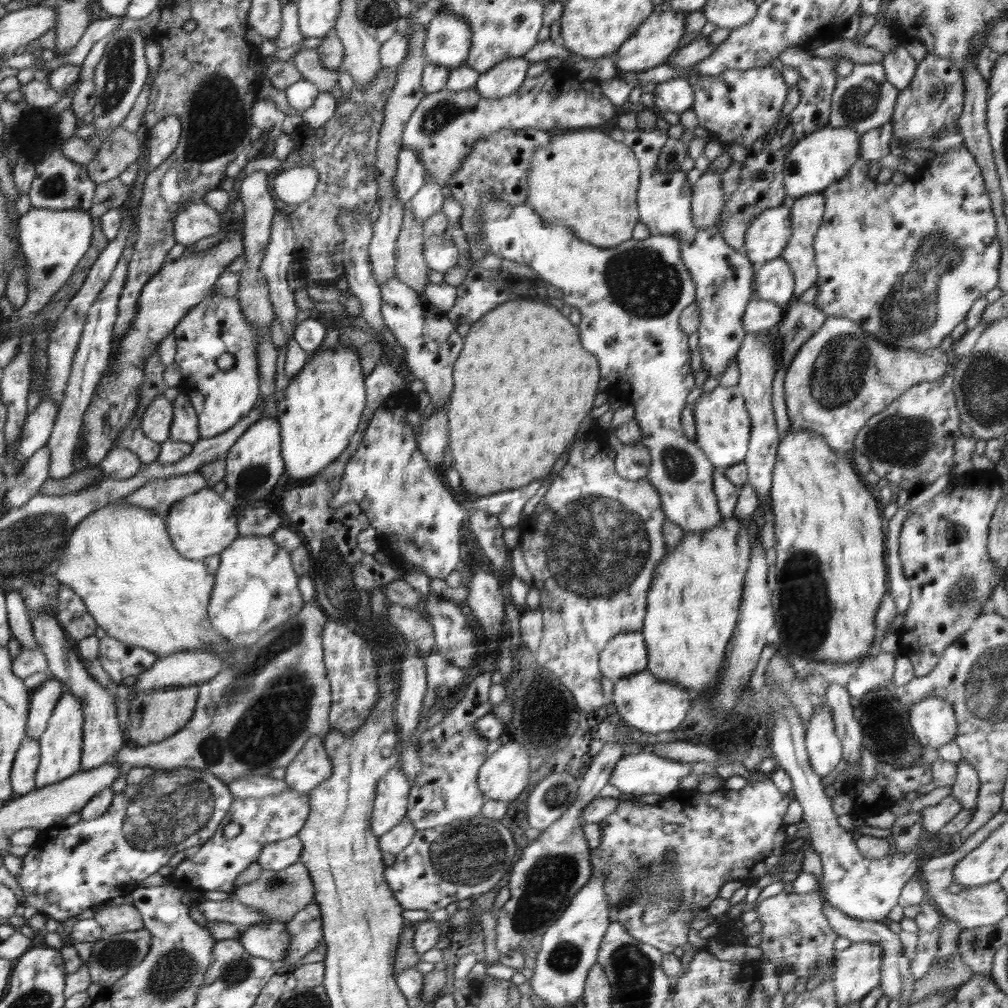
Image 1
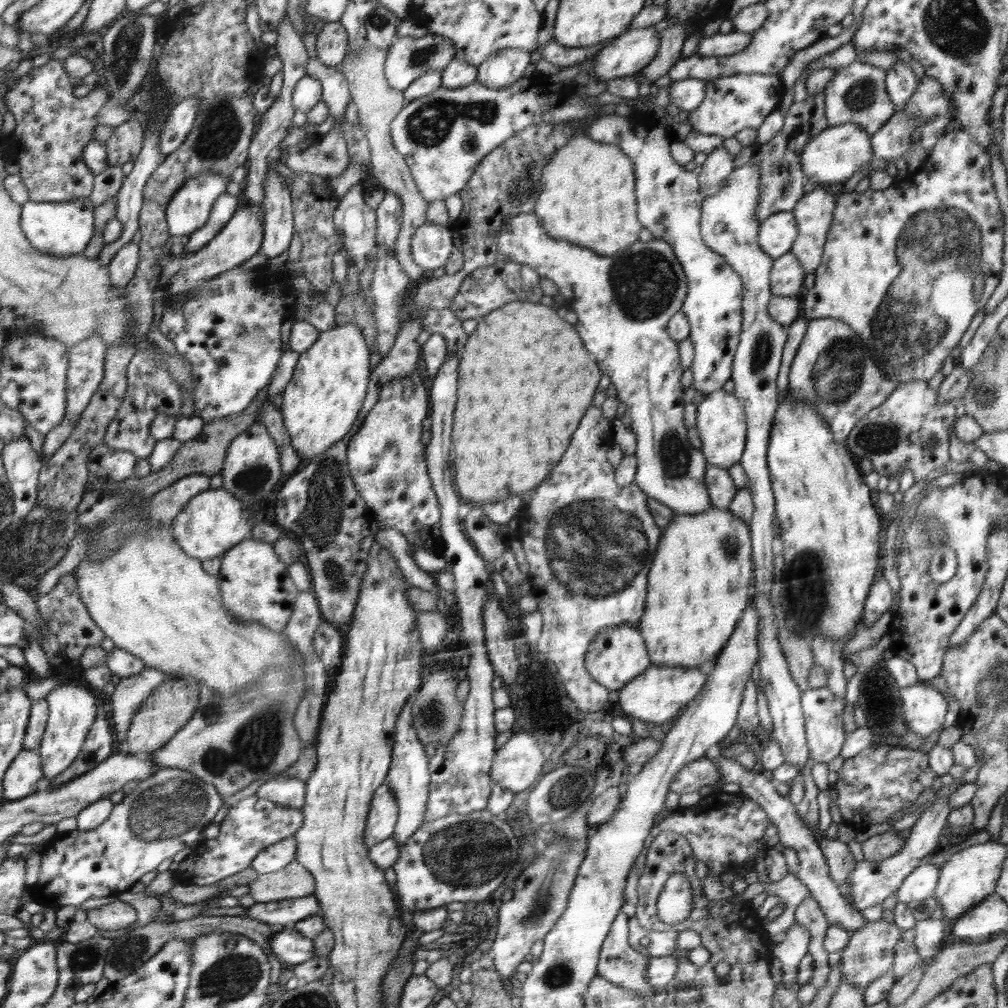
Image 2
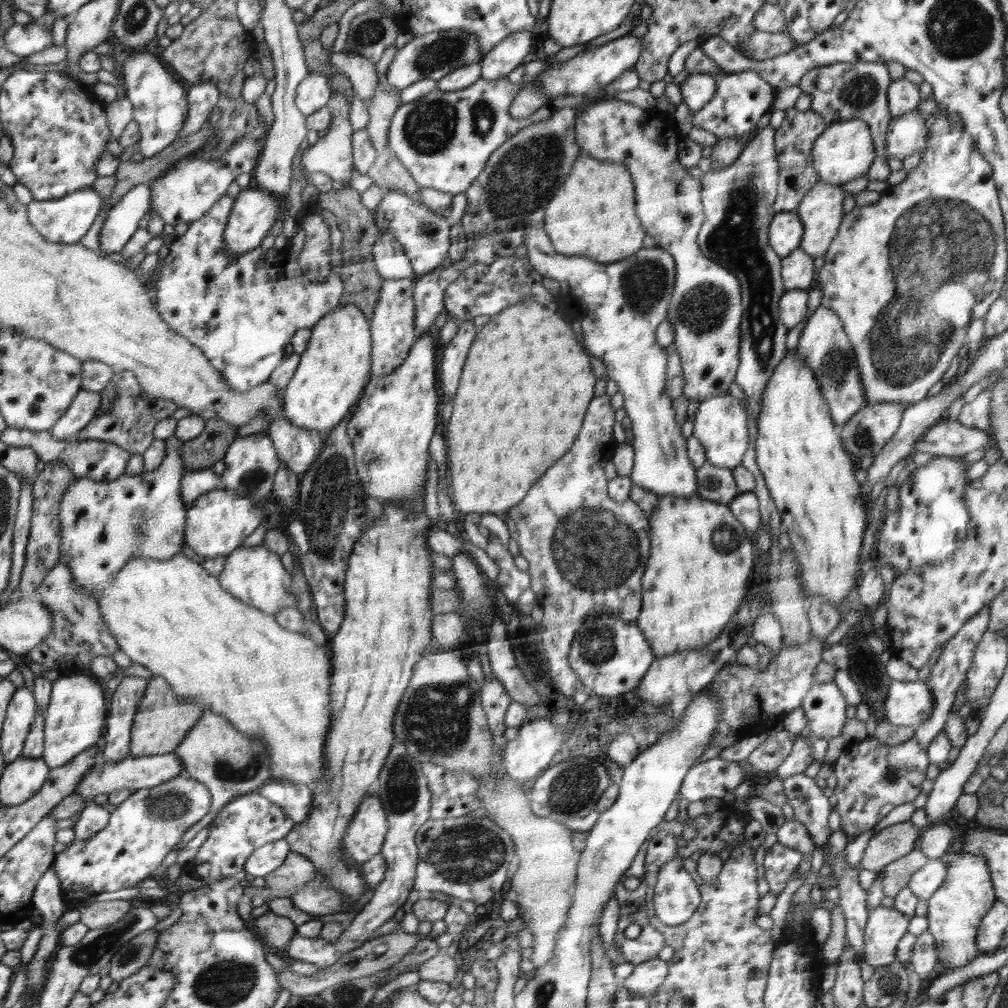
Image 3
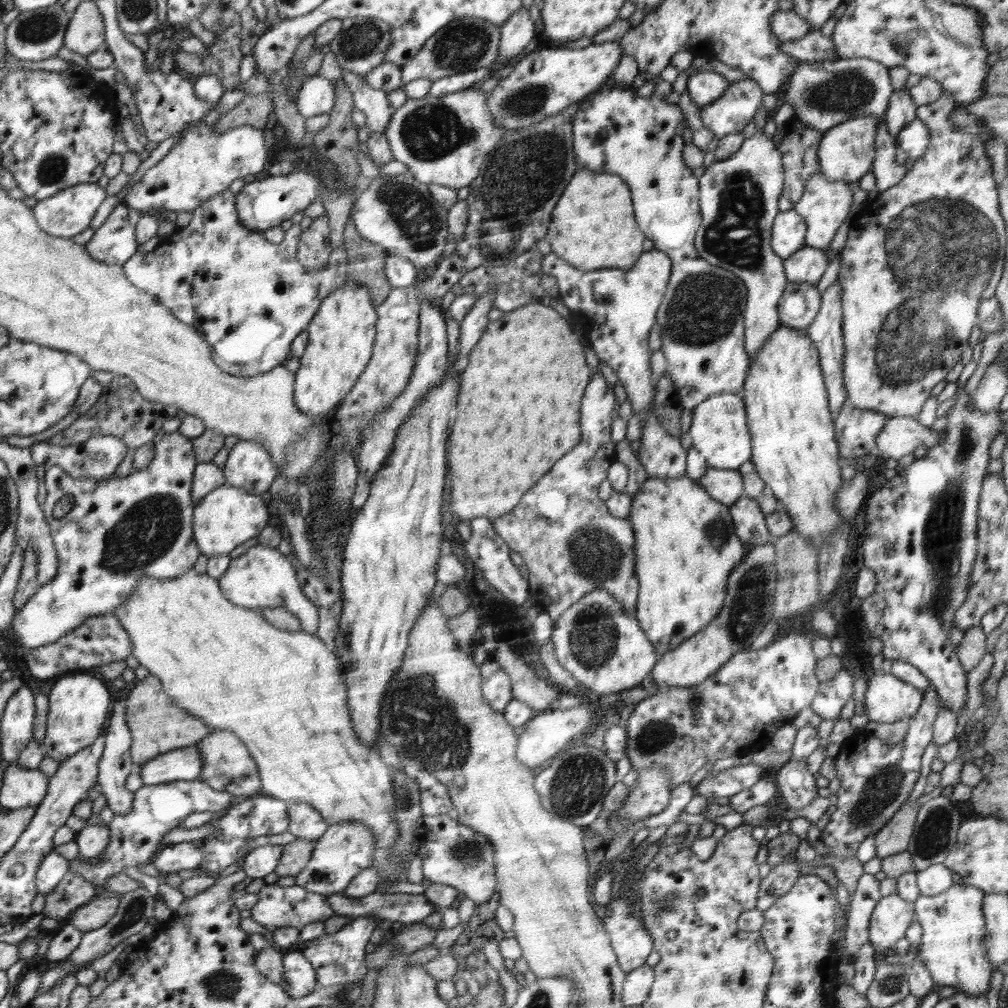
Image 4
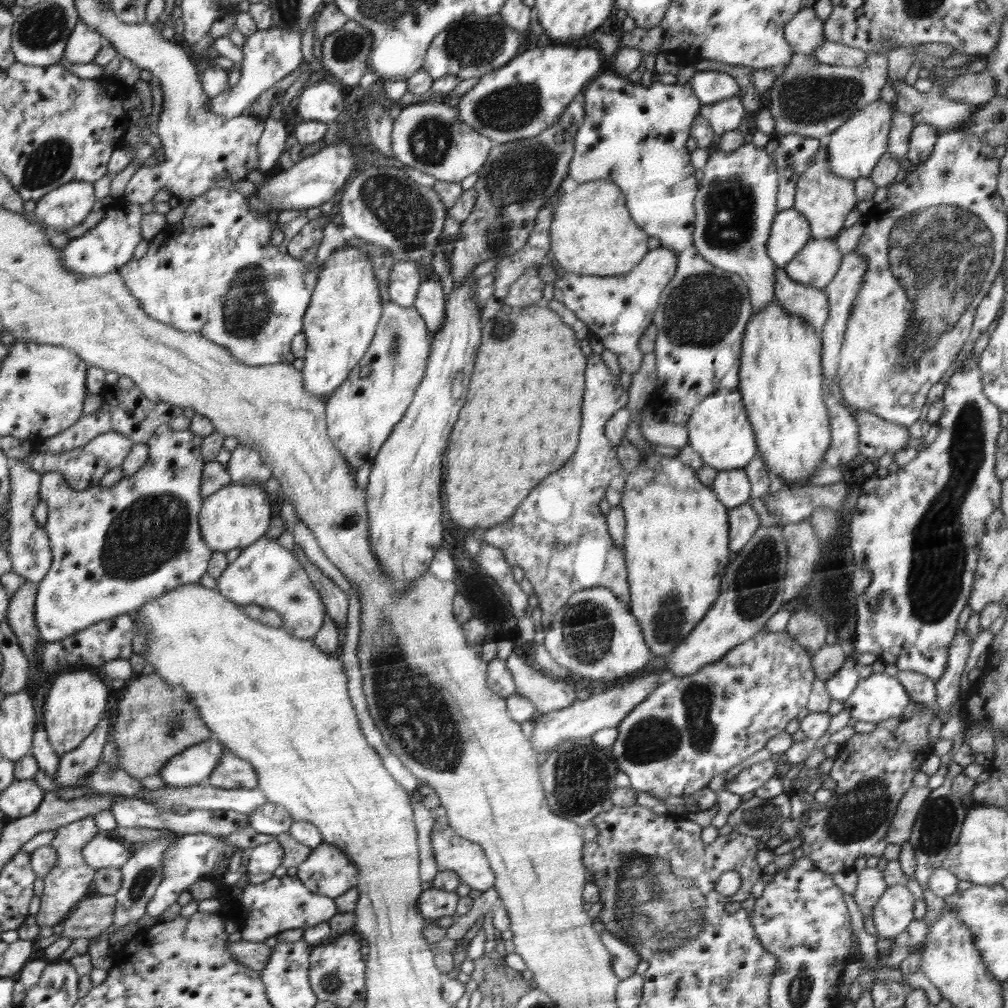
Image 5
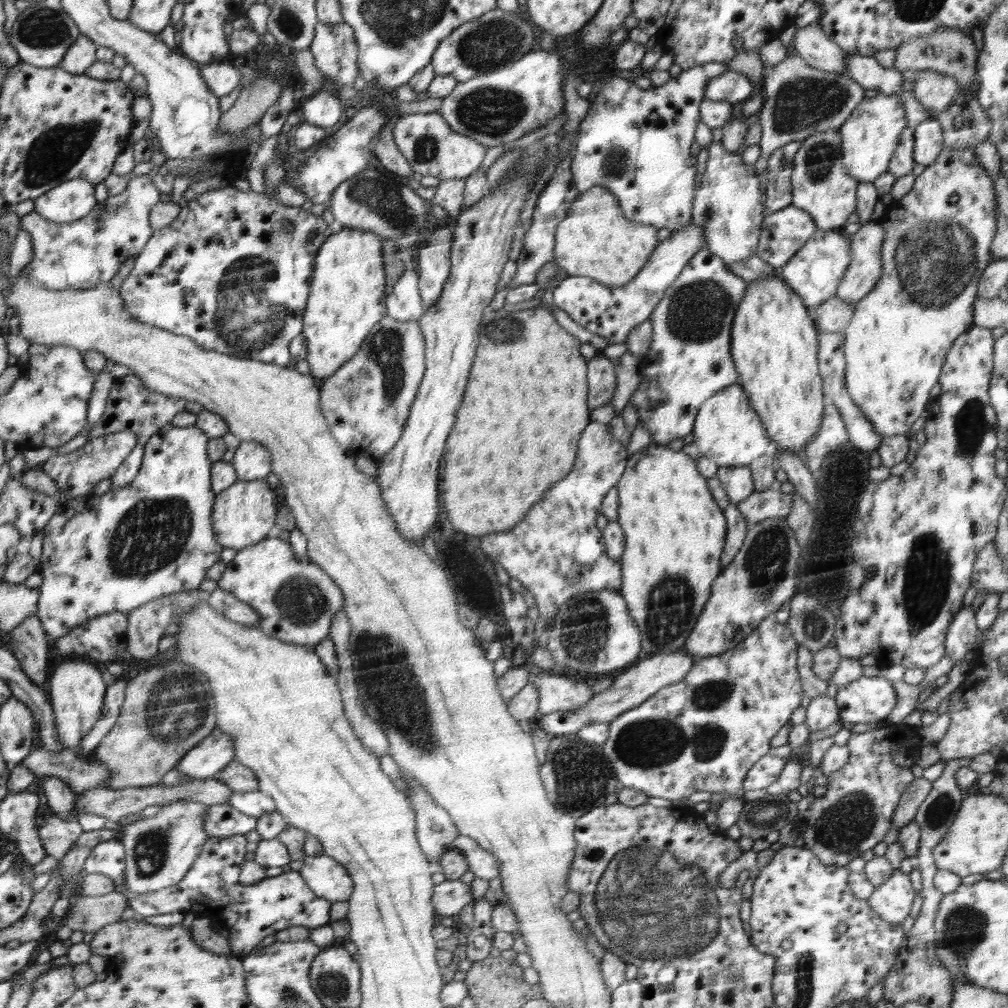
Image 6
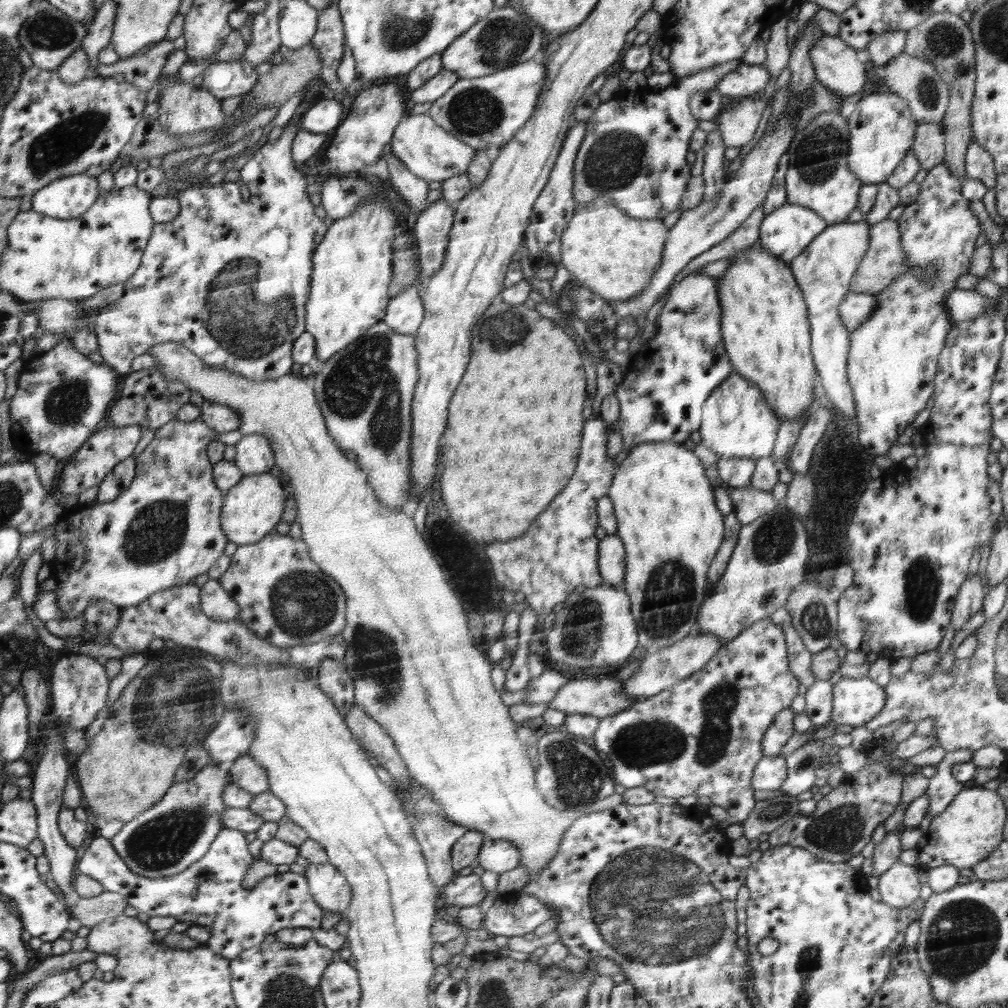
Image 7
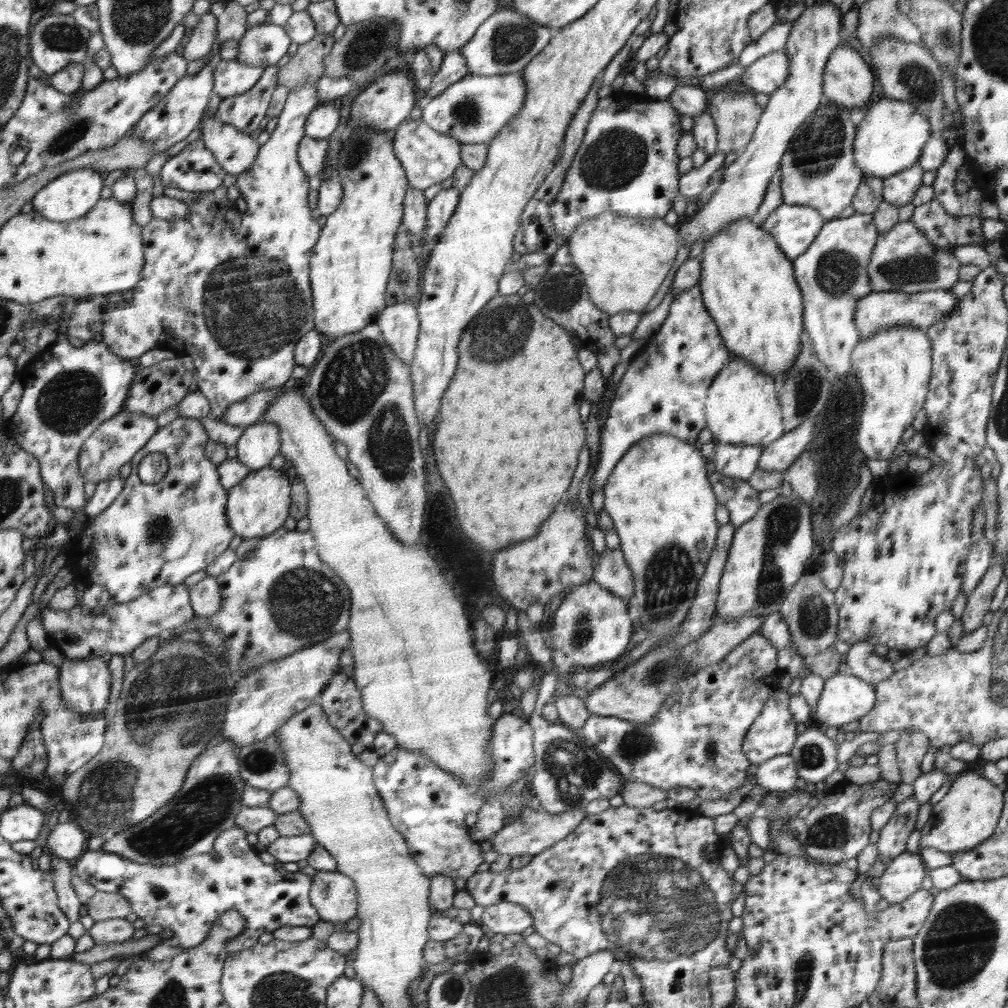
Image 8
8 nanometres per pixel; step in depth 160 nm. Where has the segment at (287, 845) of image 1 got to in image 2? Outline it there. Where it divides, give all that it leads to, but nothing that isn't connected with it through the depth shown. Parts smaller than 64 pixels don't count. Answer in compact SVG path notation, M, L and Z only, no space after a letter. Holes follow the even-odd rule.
M292 836L290 838L275 842L264 848L256 855L251 868L259 874L269 874L282 870L294 862L296 856L297 842Z

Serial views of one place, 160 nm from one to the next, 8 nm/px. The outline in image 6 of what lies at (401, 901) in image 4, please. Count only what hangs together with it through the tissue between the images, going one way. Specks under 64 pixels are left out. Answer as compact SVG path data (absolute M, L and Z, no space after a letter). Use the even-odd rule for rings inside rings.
M461 879L448 880L436 885L433 903L442 917L457 917L460 910L474 901L472 890Z

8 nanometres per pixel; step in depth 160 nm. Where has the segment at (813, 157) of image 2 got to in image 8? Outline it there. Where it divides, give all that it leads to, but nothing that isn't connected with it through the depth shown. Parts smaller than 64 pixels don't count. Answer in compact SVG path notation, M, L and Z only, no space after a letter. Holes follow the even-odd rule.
M888 97L868 104L864 120L856 128L853 156L863 176L886 179L905 168L917 164L920 153L930 139L930 124L924 114L916 111L908 101Z

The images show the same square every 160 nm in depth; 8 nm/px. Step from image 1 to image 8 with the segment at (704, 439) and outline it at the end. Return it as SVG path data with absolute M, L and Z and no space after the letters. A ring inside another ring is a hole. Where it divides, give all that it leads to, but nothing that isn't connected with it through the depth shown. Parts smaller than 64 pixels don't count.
M732 356L732 364L724 368L724 376L712 384L712 392L707 392L706 426L712 431L716 443L760 445L763 449L778 440L785 433L783 414L779 401L781 386L779 382L765 372L757 371L749 362L740 357Z

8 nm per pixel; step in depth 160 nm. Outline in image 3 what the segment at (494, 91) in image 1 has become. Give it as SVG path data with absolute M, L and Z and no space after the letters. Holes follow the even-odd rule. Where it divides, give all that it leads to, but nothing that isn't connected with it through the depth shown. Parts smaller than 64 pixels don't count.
M518 31L508 35L506 39L483 55L479 63L480 76L486 80L506 78L514 68L521 68L524 56L530 52L533 34L528 31Z

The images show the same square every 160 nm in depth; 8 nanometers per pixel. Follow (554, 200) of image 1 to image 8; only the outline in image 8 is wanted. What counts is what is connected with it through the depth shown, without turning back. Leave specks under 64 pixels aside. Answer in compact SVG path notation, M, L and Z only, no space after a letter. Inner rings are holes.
M604 212L584 220L569 236L572 264L582 273L591 301L609 315L644 312L666 280L678 250L679 232L660 217L642 218Z

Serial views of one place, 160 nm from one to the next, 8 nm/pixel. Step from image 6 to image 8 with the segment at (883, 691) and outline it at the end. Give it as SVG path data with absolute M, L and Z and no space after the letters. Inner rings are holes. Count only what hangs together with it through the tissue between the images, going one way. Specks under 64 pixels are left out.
M850 673L834 674L825 679L818 704L815 706L813 722L822 727L843 727L860 721L873 709L875 703L874 684Z

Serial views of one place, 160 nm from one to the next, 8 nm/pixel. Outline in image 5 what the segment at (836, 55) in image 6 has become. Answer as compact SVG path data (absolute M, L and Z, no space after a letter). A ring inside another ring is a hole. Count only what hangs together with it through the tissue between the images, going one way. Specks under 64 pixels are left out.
M803 7L800 12L797 12L792 17L792 20L788 21L788 24L783 26L783 35L795 53L808 55L822 44L824 37L823 22L821 19L818 19L813 7Z

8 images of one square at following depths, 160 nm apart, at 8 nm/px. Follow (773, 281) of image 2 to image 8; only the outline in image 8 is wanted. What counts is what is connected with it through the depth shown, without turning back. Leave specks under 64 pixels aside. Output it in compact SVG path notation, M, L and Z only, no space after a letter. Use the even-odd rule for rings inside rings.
M873 214L836 217L825 221L806 252L792 261L803 296L803 326L817 358L838 376L850 372L851 352L860 339L854 315L857 302L873 291L867 268L878 235Z

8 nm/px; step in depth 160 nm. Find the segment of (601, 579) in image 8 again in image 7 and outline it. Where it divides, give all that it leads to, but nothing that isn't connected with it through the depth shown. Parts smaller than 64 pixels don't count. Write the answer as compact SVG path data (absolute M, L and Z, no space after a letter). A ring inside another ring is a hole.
M617 534L606 535L600 543L599 568L604 586L621 588L626 572L625 548Z

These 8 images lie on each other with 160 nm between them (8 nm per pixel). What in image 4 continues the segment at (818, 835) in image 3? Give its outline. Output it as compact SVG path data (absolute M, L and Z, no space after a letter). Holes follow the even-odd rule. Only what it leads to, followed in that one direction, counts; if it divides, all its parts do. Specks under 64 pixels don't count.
M790 760L780 769L776 782L778 798L785 801L788 808L802 810L818 796L815 778L806 768L806 760Z

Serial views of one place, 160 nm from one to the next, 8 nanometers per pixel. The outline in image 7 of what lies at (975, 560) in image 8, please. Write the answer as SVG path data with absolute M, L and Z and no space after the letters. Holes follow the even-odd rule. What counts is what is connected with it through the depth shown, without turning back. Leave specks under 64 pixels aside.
M975 573L964 581L958 596L956 596L956 604L952 610L950 626L955 633L976 614L982 610L984 598L986 597L986 589L982 586L982 580L978 573Z

